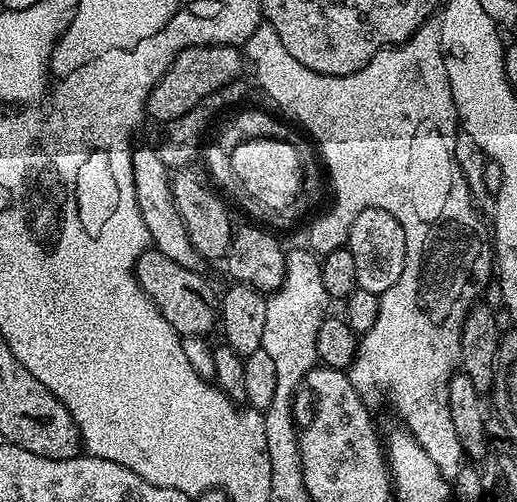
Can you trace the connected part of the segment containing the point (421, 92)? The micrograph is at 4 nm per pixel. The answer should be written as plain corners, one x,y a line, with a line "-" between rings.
433,19
426,21
404,45
380,49
365,66
351,75
319,75
319,71
303,67
303,63
283,47
279,35
275,35
268,23
261,24
245,40
243,56
251,69
253,65
252,76
266,98
274,101
286,118
294,117
289,119
298,126
301,124
317,140
321,157
333,180
331,193
349,197
351,209
359,204
370,205
371,209
382,209
399,219
407,235
403,275
395,287
380,294
379,319
375,319
375,327
360,338
357,356
349,368
350,381
362,395
385,389
398,415
405,420
402,421
404,428
431,457
435,467
443,471
460,469
463,464
461,440
451,424
447,383
459,369
463,323
469,310
484,298
481,296
489,280
494,280
495,254
490,230
486,222
484,225
477,221
479,210
469,194
463,171
459,171
459,163
455,163
459,122
441,54
440,24

